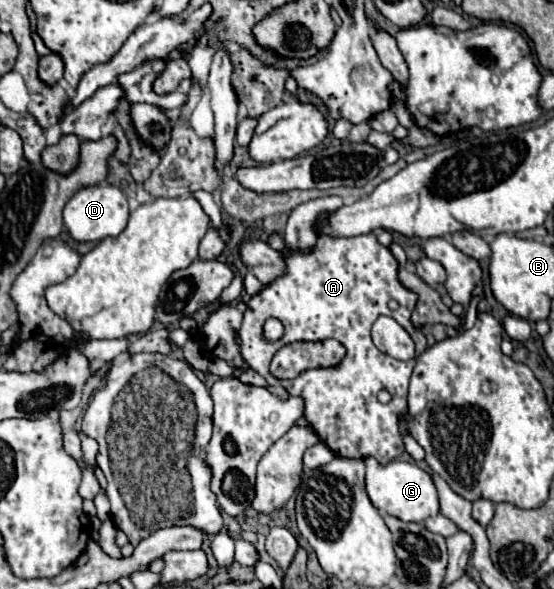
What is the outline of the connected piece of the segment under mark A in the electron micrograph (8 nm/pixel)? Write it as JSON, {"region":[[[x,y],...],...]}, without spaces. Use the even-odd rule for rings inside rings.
{"region":[[[321,213],[315,219],[315,247],[307,253],[283,251],[285,273],[247,303],[239,329],[243,341],[241,355],[245,363],[267,381],[267,385],[283,385],[291,395],[303,399],[309,429],[315,431],[337,457],[375,457],[385,465],[405,453],[399,421],[407,417],[407,387],[415,359],[399,361],[379,351],[371,341],[371,325],[381,315],[393,317],[413,337],[417,355],[427,349],[427,337],[423,327],[411,323],[417,295],[399,281],[399,263],[391,249],[381,245],[375,233],[357,237],[323,233],[323,223],[329,215],[331,213]],[[389,299],[399,303],[397,311],[389,311]],[[269,317],[277,317],[285,325],[285,335],[275,343],[263,339],[263,323]],[[329,337],[337,339],[347,349],[339,365],[307,369],[289,381],[275,379],[269,373],[269,363],[281,347],[295,341],[323,341]],[[383,389],[391,393],[391,401],[385,405],[377,399],[377,393]]]}

